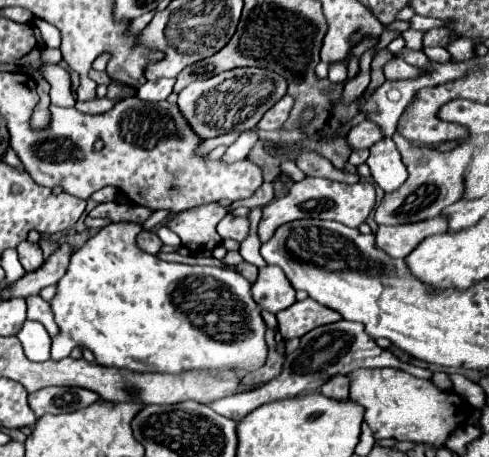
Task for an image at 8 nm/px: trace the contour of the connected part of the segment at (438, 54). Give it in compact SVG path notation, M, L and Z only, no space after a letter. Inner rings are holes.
M425 47L423 48L423 52L426 56L437 62L452 62L453 57L450 56L449 52L443 47Z

